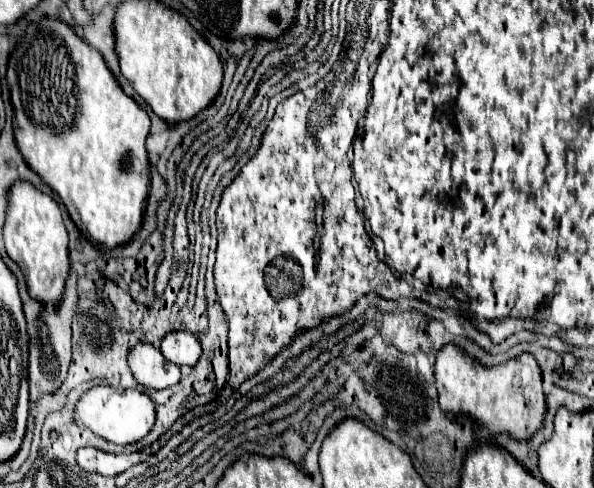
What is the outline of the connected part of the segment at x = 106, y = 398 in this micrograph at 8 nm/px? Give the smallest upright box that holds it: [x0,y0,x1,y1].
[74,386,154,444]

